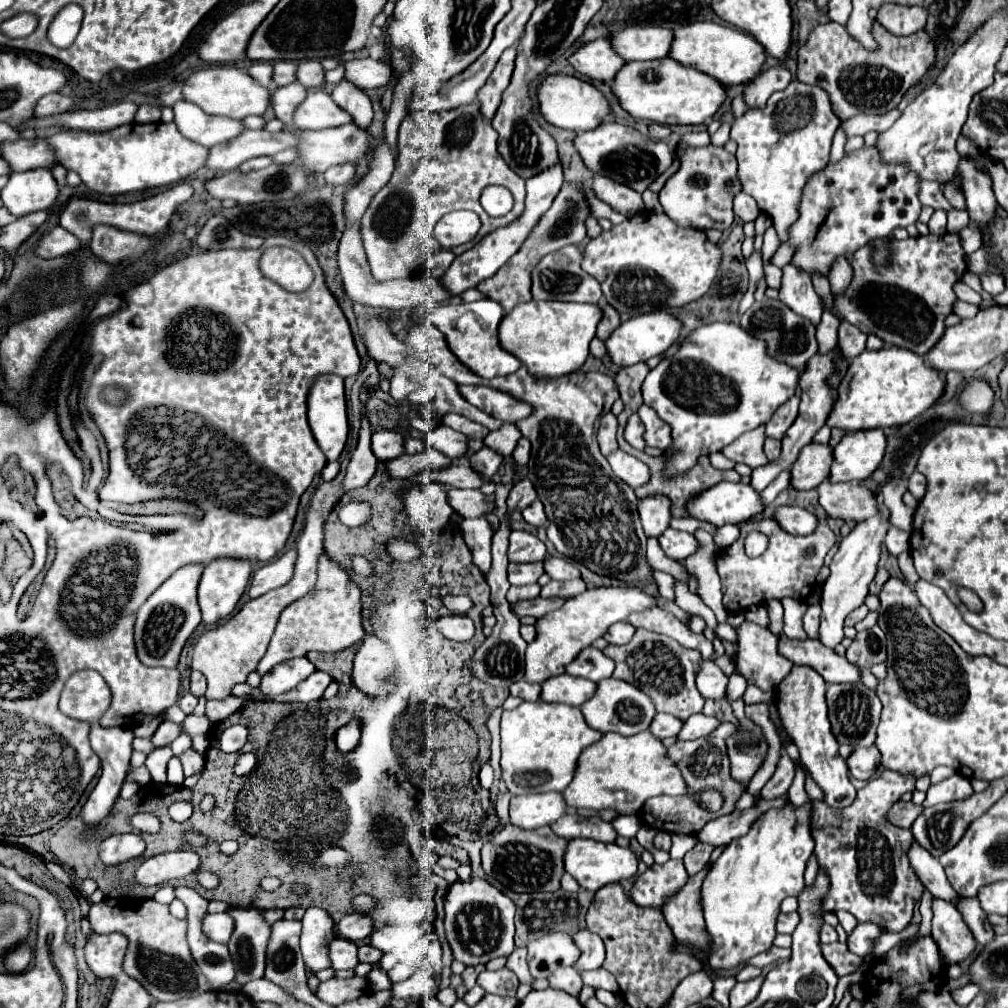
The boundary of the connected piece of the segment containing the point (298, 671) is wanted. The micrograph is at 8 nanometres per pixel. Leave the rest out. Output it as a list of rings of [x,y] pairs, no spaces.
[[[306,657],[288,659],[288,661],[278,663],[272,671],[268,671],[262,677],[260,689],[266,695],[276,695],[276,693],[288,691],[288,689],[296,687],[300,681],[304,681],[306,677],[310,677],[314,671],[316,671],[316,667]]]

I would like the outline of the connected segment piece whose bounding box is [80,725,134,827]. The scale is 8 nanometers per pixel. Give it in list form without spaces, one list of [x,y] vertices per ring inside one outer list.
[[[92,725],[90,727],[90,745],[94,749],[94,753],[100,757],[102,761],[102,775],[98,779],[98,785],[94,787],[94,791],[90,793],[86,805],[82,807],[82,821],[86,827],[96,827],[110,811],[112,811],[112,805],[114,801],[118,799],[118,793],[120,793],[120,787],[128,775],[128,769],[130,769],[130,755],[132,755],[132,731],[130,729],[124,729],[124,727],[100,727],[100,725]]]

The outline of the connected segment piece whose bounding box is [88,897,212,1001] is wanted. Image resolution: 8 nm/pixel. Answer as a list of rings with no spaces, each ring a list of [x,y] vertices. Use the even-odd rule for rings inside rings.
[[[102,899],[90,907],[88,915],[94,933],[124,933],[130,941],[130,951],[124,957],[124,971],[136,979],[156,1001],[174,1001],[180,997],[202,995],[212,991],[212,985],[200,973],[200,967],[190,955],[186,943],[186,921],[170,915],[168,905],[154,899]]]

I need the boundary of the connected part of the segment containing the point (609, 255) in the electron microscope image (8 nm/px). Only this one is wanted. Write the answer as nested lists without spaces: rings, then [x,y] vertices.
[[[644,211],[640,215],[626,219],[622,225],[614,225],[610,231],[604,231],[596,239],[592,239],[586,245],[582,269],[600,281],[602,293],[608,305],[612,305],[618,313],[628,313],[634,317],[634,315],[650,313],[658,309],[682,307],[690,301],[700,299],[716,279],[718,265],[722,261],[720,257],[722,257],[722,251],[718,249],[718,245],[710,243],[702,231],[690,229],[690,227],[684,229],[674,221],[670,221],[670,217],[666,217],[664,213]]]

